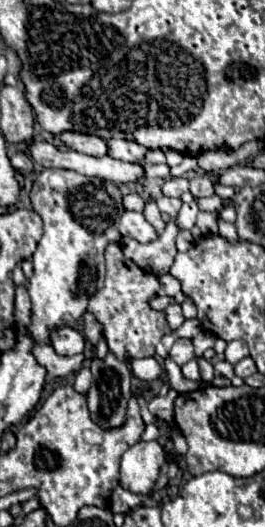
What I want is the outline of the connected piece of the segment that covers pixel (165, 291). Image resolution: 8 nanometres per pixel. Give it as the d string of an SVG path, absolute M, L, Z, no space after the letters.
M161 275L159 281L161 281L159 295L177 295L181 291L181 283L175 281L175 277L171 277L171 275Z

